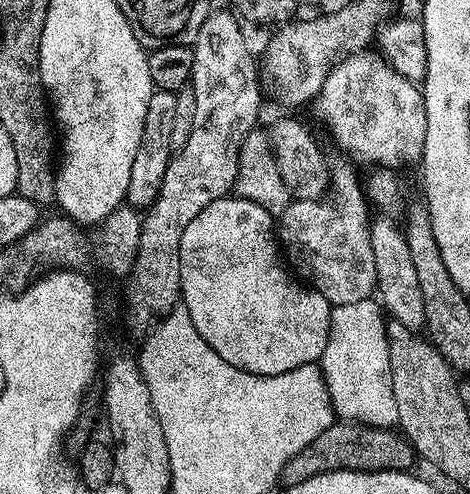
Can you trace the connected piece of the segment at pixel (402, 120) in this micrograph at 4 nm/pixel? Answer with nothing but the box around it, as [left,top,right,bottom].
[314,50,426,166]

